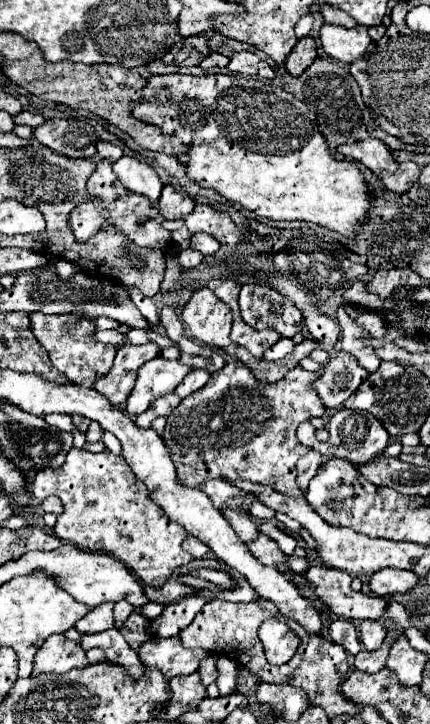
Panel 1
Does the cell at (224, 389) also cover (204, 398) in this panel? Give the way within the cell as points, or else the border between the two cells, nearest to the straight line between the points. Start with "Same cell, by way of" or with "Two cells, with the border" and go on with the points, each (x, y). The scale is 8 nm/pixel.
Same cell, by way of (213, 389)

